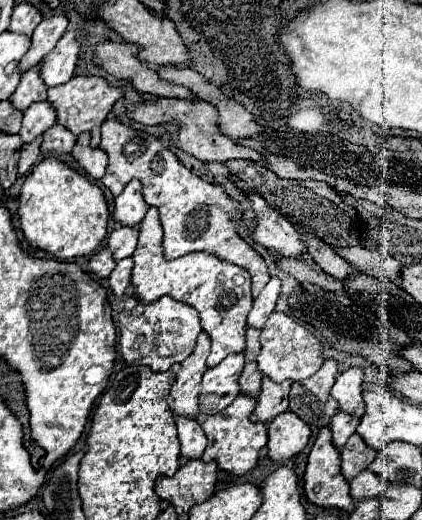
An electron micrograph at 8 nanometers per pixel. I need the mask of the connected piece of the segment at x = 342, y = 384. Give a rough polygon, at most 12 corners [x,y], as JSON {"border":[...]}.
{"border":[[362,369],[344,371],[332,387],[338,407],[354,417],[366,411]]}

